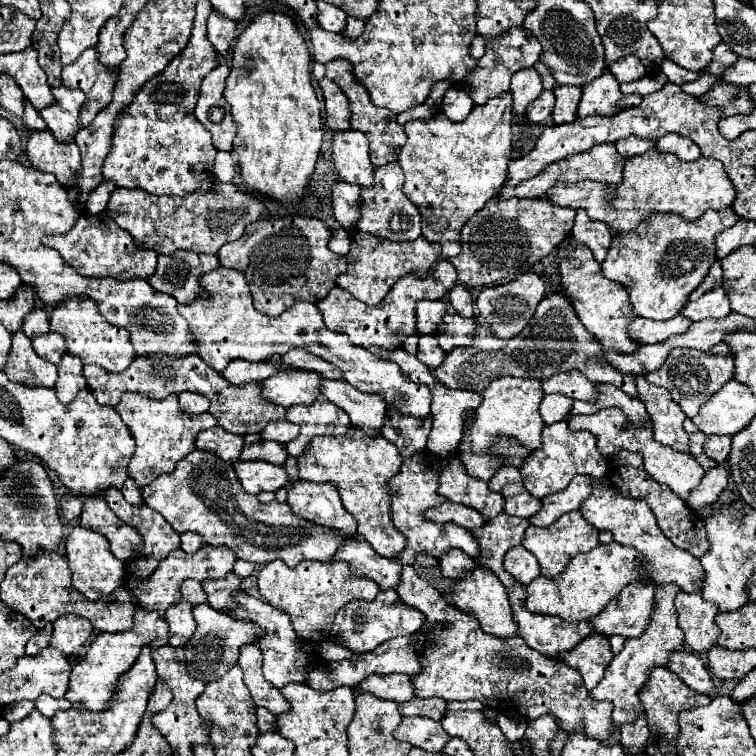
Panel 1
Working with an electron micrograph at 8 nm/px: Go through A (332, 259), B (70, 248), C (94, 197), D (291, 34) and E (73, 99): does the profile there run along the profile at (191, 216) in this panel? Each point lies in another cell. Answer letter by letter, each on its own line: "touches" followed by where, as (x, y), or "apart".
A: touches (241, 234)
B: touches (130, 234)
C: touches (109, 198)
D: touches (259, 193)
E: apart

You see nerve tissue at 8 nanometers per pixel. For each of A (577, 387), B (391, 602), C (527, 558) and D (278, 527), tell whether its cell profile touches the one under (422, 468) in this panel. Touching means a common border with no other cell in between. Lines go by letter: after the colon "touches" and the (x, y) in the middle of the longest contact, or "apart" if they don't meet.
A: apart
B: apart
C: apart
D: apart

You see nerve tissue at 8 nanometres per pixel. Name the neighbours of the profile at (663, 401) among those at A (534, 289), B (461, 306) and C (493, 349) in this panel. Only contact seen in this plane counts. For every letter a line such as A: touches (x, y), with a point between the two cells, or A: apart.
A: apart
B: apart
C: touches (636, 387)

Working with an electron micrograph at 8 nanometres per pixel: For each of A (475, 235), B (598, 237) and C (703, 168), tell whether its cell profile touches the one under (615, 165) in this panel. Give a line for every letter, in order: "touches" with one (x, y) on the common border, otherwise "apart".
A: touches (519, 198)
B: apart
C: touches (590, 180)

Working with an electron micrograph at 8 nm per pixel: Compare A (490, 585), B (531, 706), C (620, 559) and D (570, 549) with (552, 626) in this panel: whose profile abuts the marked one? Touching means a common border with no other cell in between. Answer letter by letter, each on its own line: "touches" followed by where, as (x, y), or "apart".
A: touches (512, 612)
B: touches (537, 650)
C: touches (549, 614)
D: apart

